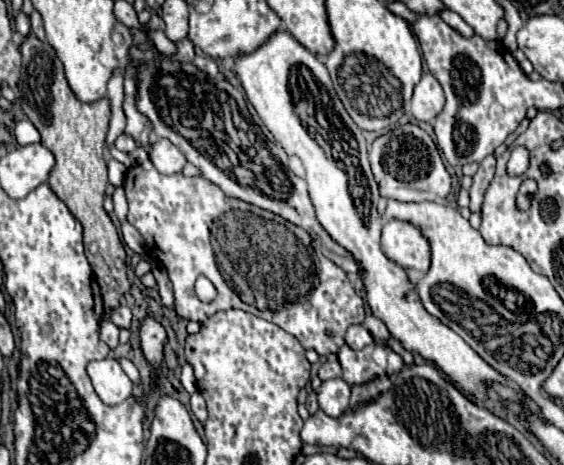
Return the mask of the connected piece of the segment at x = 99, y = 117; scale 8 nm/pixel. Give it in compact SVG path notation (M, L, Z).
M32 32L22 42L22 70L20 70L20 106L28 120L42 134L42 146L52 150L56 164L50 170L50 188L68 206L72 216L84 226L84 246L90 242L98 244L98 254L90 256L96 282L102 290L102 300L106 308L116 308L120 296L130 290L130 280L126 276L126 252L112 224L110 216L104 212L104 190L108 186L106 158L104 158L104 138L110 122L110 98L100 98L96 102L80 102L70 90L62 62L58 60L54 48L48 42L38 40Z

